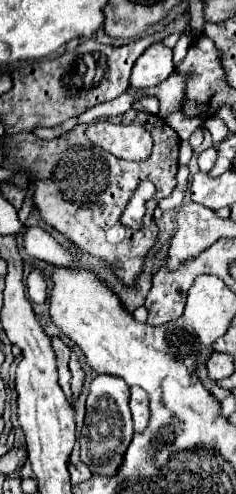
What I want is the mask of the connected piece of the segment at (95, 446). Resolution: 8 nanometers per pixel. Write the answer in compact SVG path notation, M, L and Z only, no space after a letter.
M97 376L91 382L87 398L87 416L81 430L81 462L85 462L91 472L101 476L113 476L121 466L123 454L133 438L133 422L129 412L129 386L115 376Z

